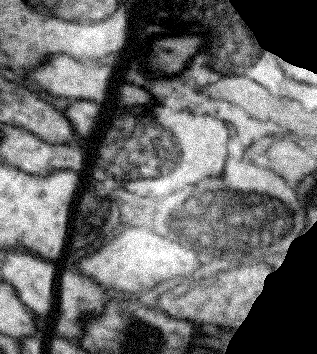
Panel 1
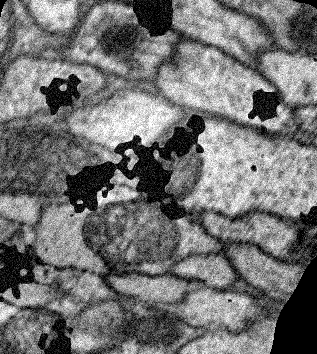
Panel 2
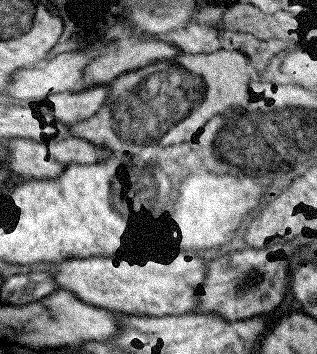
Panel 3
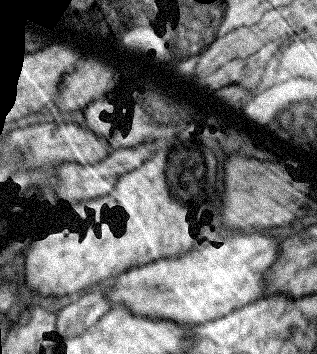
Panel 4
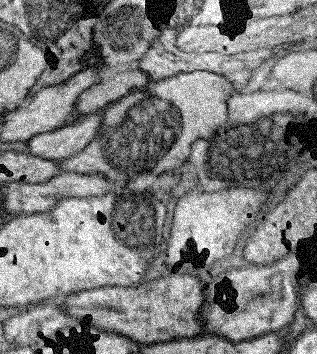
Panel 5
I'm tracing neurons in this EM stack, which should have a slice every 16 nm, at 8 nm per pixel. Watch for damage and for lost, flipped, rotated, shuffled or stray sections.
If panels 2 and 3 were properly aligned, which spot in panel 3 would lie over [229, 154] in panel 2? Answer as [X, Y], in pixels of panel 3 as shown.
[92, 224]

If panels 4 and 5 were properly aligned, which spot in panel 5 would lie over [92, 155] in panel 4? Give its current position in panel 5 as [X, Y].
[35, 176]

